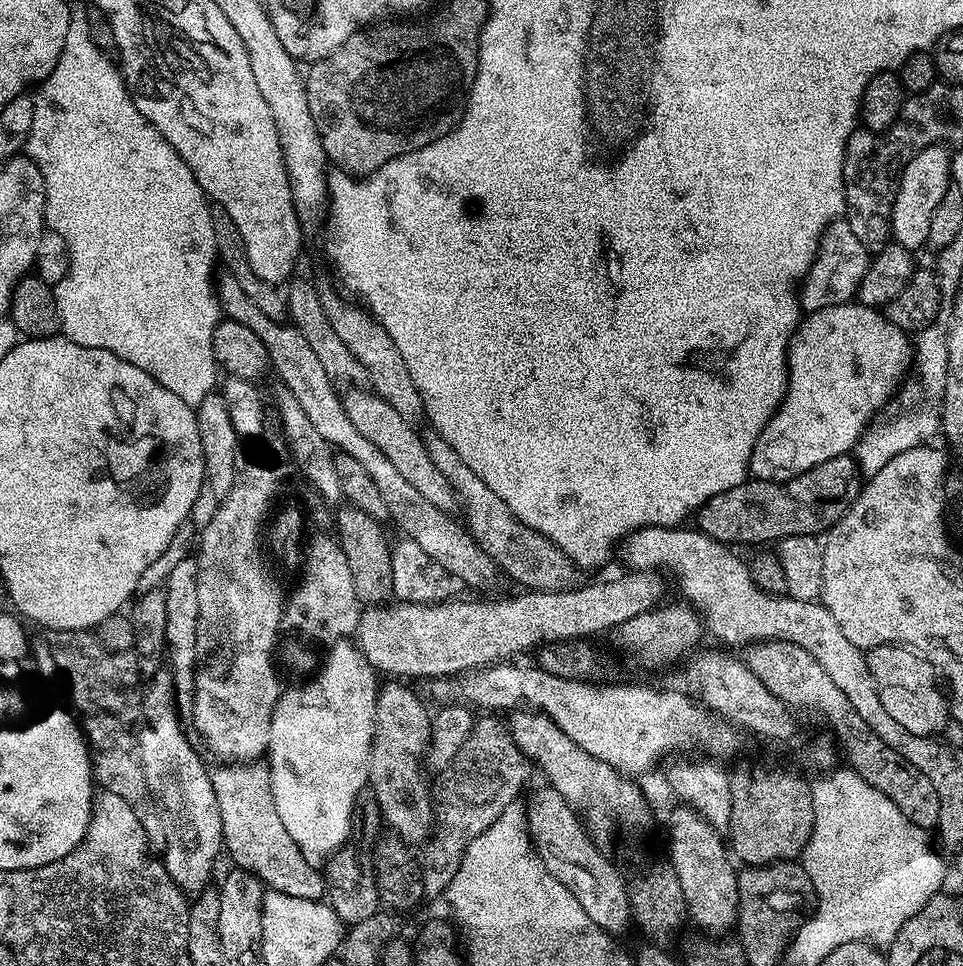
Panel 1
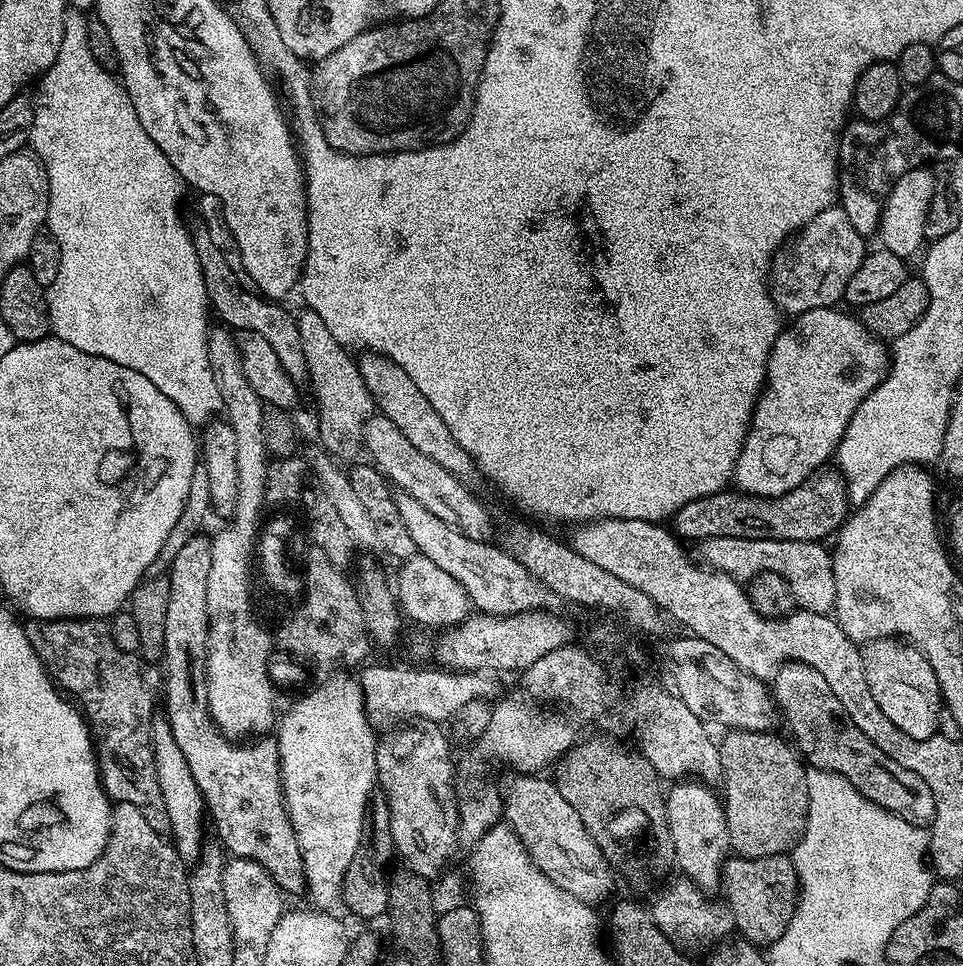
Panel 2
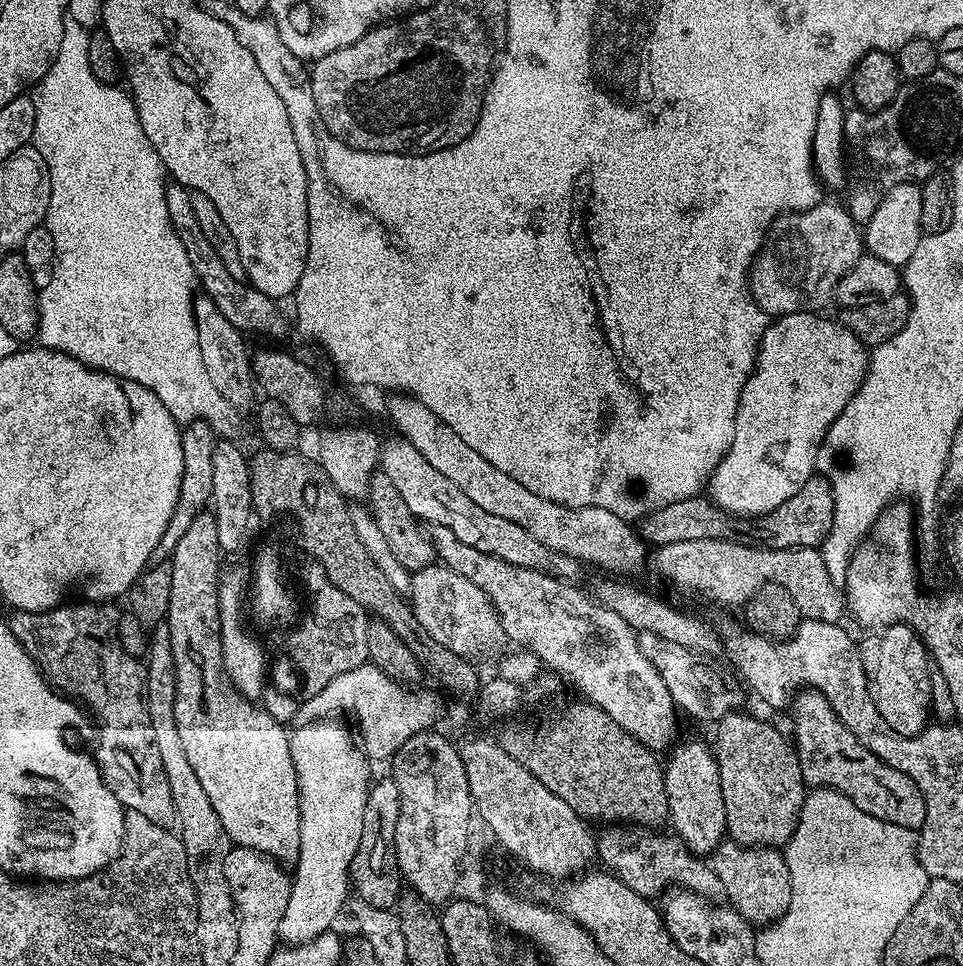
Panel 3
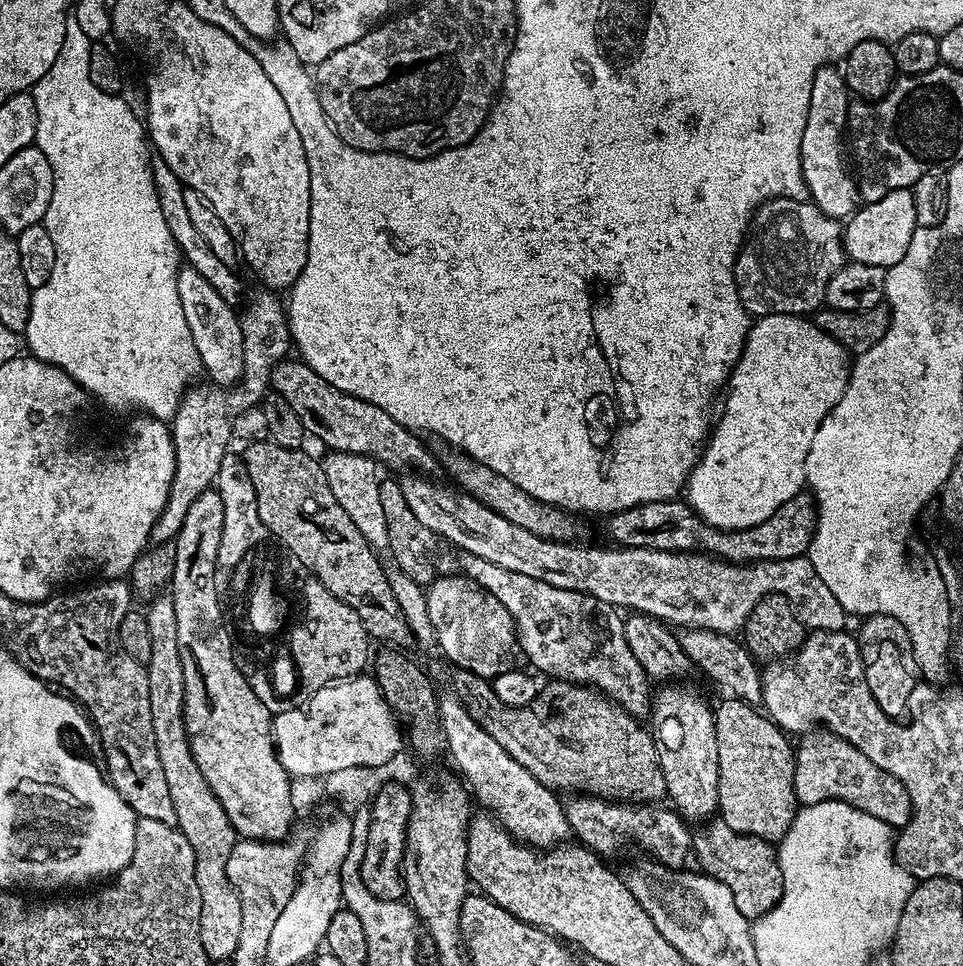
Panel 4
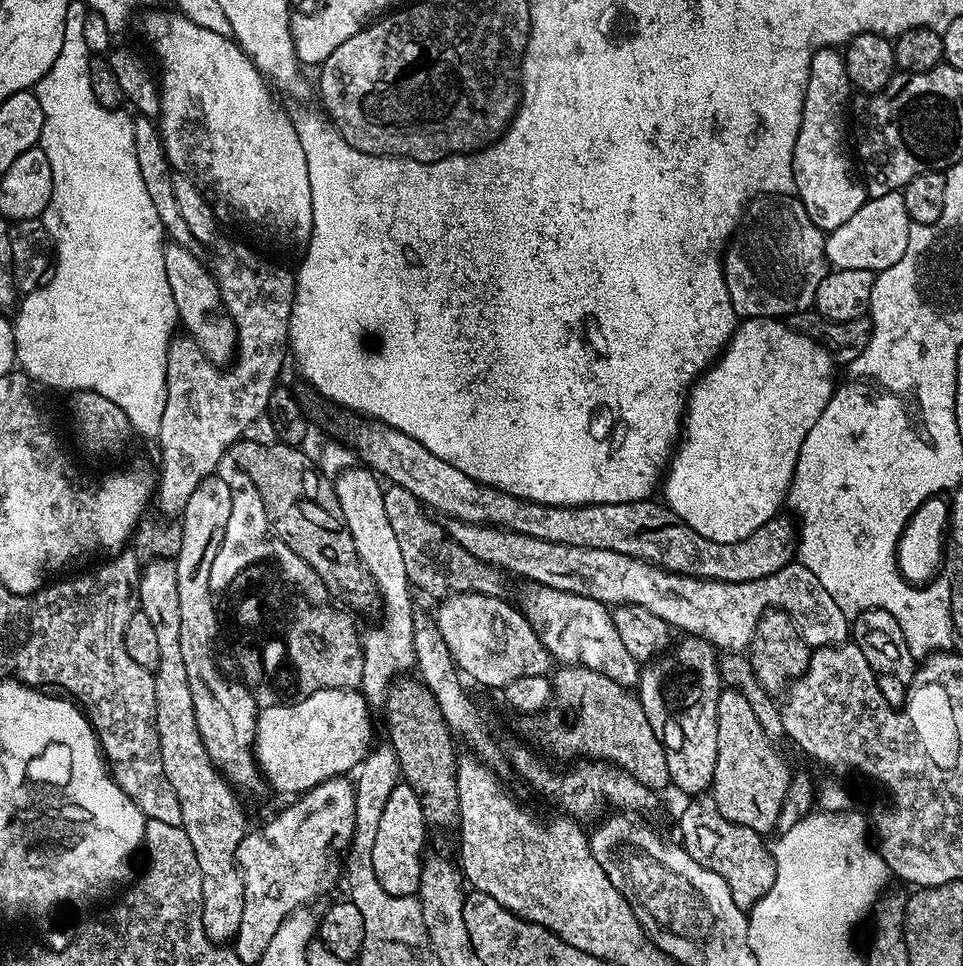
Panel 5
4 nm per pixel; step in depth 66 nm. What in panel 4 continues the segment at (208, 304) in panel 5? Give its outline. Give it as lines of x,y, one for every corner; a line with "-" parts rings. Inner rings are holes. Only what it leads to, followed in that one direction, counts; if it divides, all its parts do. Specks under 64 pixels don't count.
187,266
181,267
178,274
178,298
182,298
182,314
186,314
186,326
190,326
190,334
194,338
194,350
198,350
203,375
208,375
212,379
209,381
221,388
231,388
239,384
244,377
244,335
237,309
228,304
222,298
222,294
214,290
214,286
210,286
210,282
206,282
206,278
198,274
198,270

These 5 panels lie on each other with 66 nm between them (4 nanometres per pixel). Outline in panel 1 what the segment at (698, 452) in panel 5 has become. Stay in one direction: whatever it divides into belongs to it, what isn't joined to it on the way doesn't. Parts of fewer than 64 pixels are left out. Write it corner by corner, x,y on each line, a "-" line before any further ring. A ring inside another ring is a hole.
859,302
836,303
816,311
809,311
796,325
796,332
792,335
792,341
788,343
788,393
784,396
784,401
781,402
780,407
777,408
772,421
762,430
762,434
754,446
752,457
748,463
751,475
758,480
773,480
774,483
781,484
784,480
793,479
804,471
818,466
819,463
826,462
827,459
851,451
859,443
865,429
872,424
874,417
877,415
875,412
887,402
888,392
893,391
892,393
895,393
898,385
905,379
904,371
906,373
909,371
913,356
914,348
910,343
909,333
892,324
883,311
868,308
865,304

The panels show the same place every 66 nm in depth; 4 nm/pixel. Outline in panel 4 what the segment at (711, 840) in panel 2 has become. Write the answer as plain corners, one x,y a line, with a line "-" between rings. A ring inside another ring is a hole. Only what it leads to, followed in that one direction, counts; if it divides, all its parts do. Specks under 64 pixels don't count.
668,682
655,689
650,709
651,731
654,733
656,749
660,755
662,774
666,778
667,799
671,807
684,817
685,821
707,821
718,812
718,738
713,705
700,697
696,688
687,688
684,682

